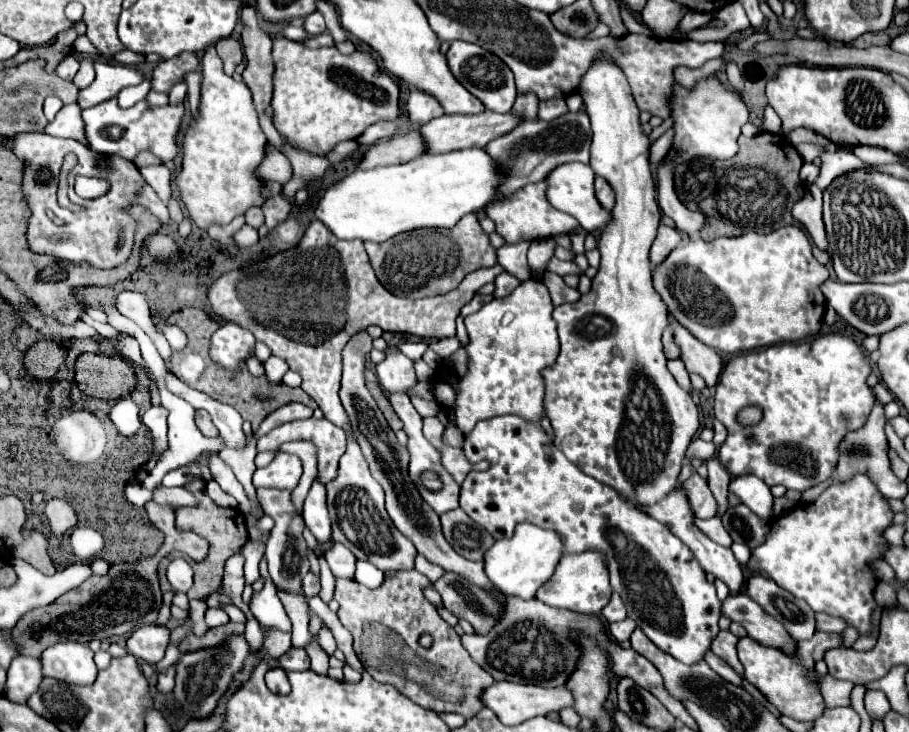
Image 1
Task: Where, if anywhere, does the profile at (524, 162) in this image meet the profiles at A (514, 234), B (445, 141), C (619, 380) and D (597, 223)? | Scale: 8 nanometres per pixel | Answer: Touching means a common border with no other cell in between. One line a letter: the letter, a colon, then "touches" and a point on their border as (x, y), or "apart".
A: touches (518, 188)
B: touches (504, 134)
C: touches (591, 133)
D: touches (564, 164)

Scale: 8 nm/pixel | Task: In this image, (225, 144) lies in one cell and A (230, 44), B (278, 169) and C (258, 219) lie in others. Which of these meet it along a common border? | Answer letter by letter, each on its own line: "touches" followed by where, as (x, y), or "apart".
A: touches (221, 61)
B: touches (260, 164)
C: touches (251, 207)

